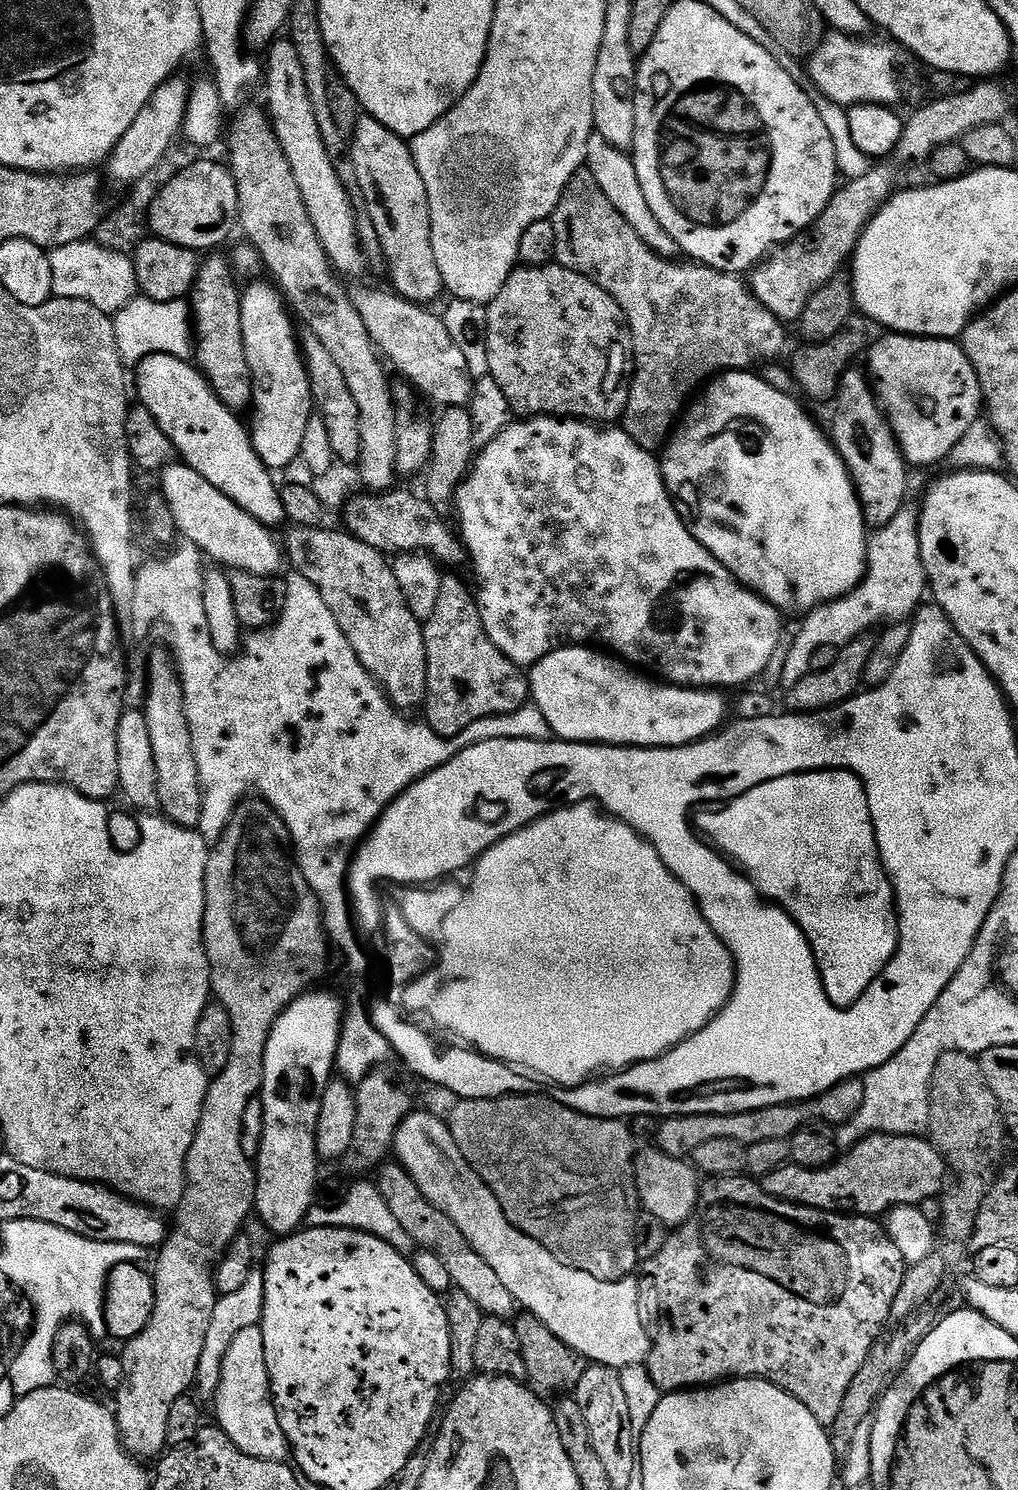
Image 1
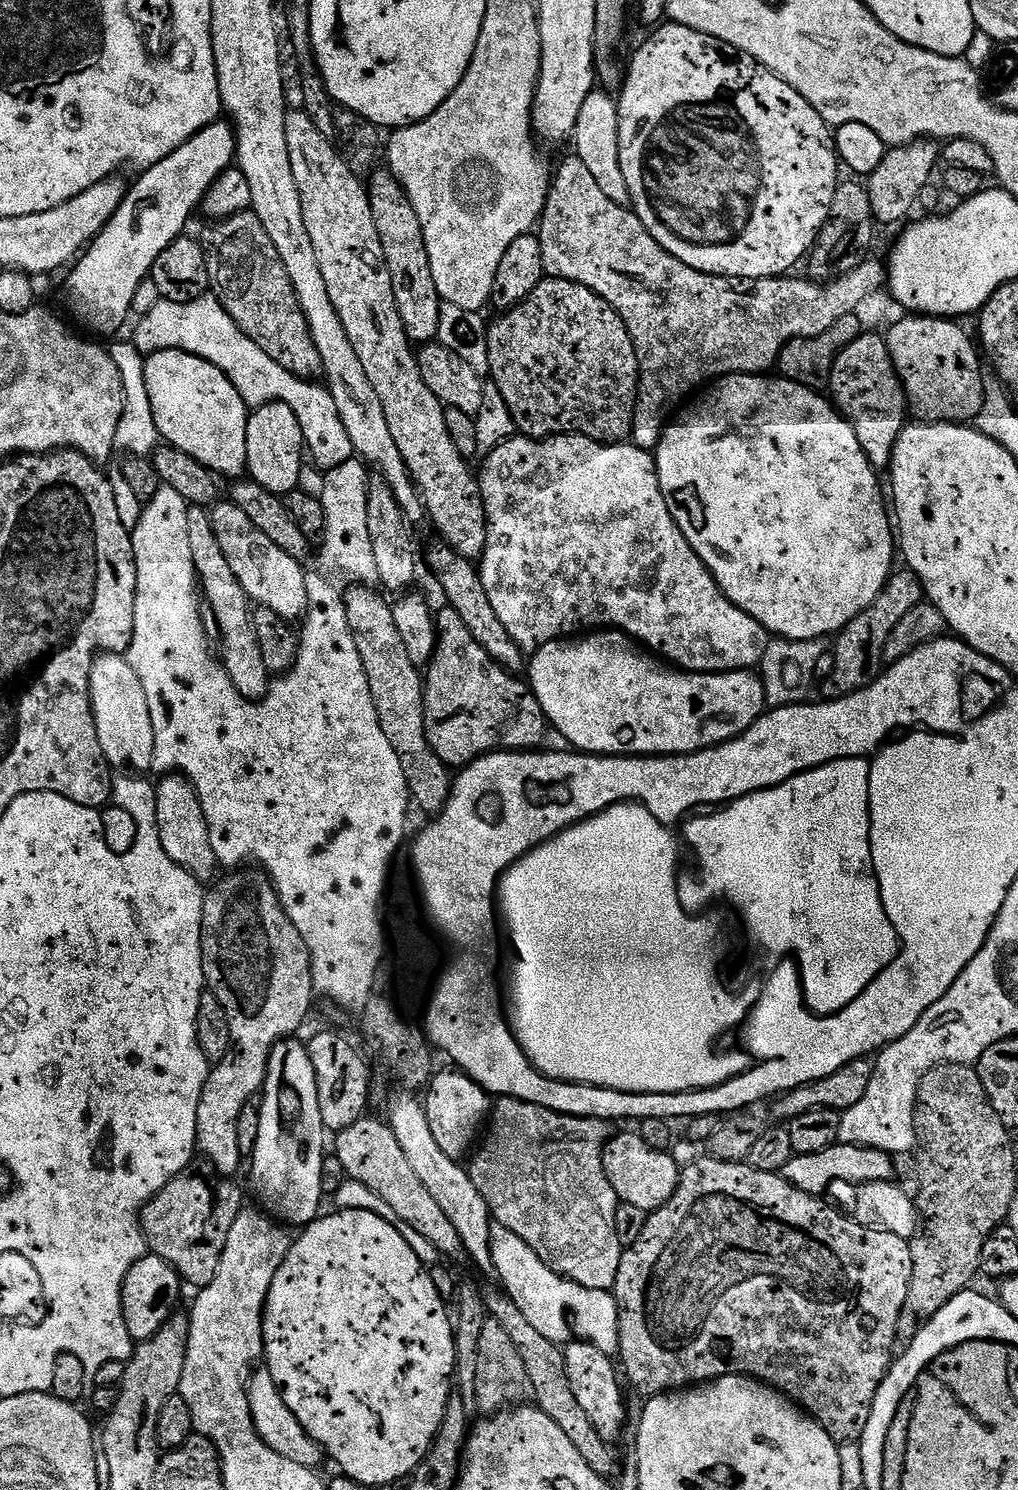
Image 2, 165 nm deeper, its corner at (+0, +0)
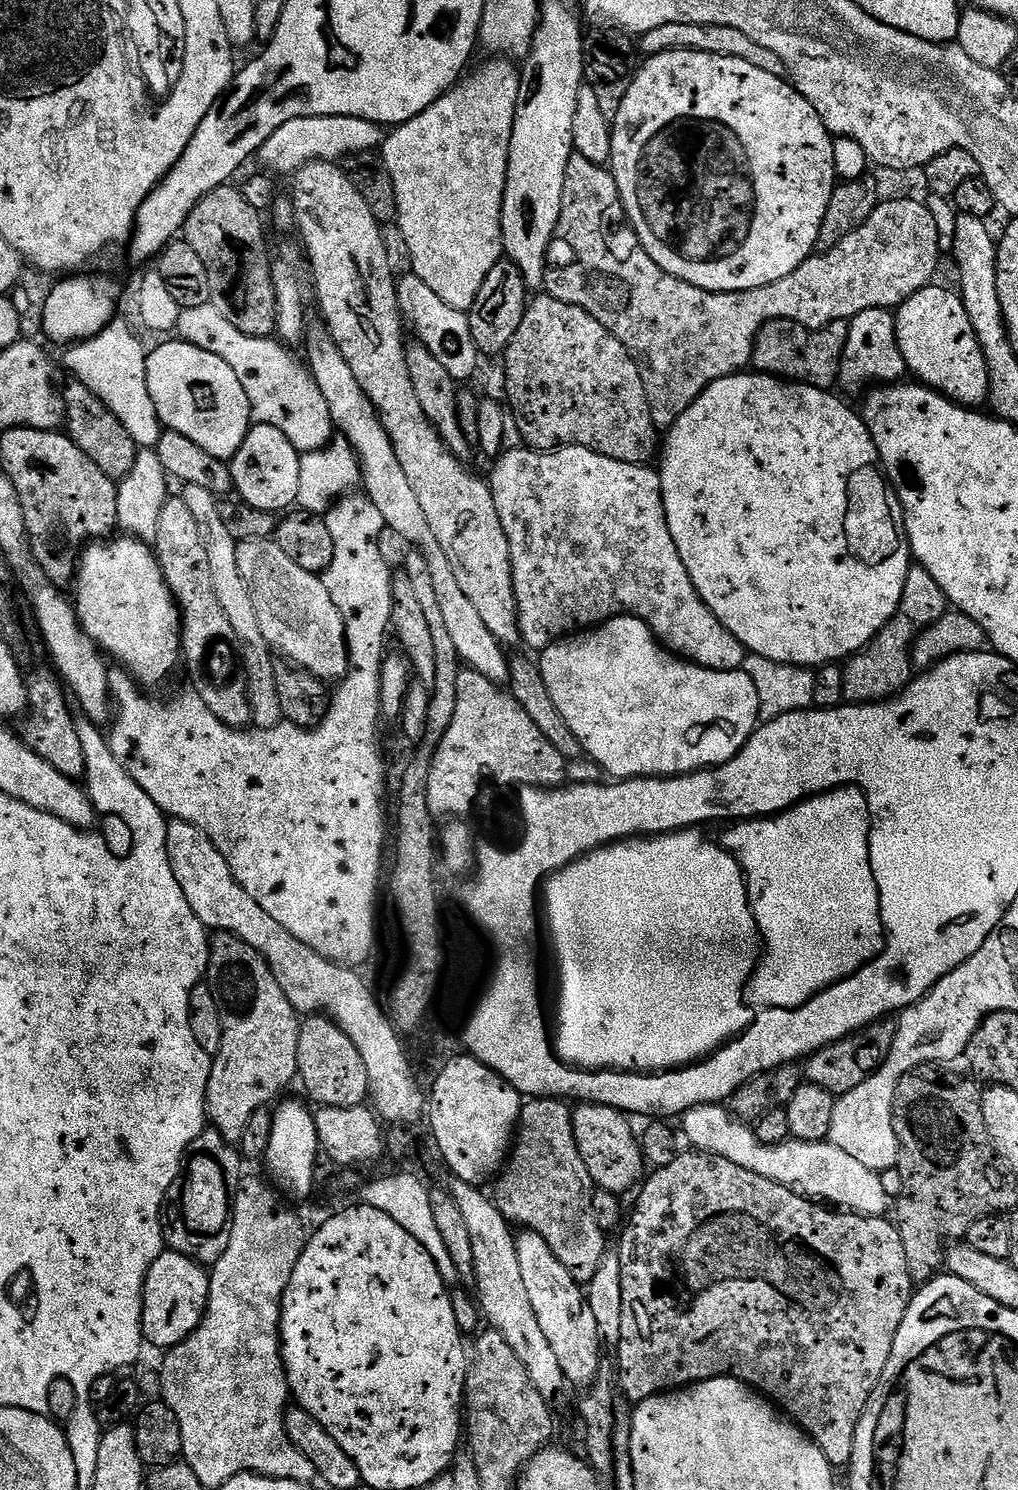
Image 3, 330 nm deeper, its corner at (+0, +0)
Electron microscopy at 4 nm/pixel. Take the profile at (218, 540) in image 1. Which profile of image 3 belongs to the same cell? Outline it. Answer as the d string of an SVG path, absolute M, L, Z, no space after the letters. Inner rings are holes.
M275 539L242 540L236 549L238 571L250 586L250 602L254 602L262 635L273 653L281 652L287 663L306 669L317 680L332 682L343 677L348 671L348 639L342 614L338 614L323 579L315 572L302 570L276 545Z

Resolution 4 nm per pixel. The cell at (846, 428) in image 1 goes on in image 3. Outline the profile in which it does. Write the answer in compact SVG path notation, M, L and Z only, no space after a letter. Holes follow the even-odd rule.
M871 308L862 310L862 314L853 316L848 321L848 337L846 350L840 363L841 385L848 388L864 388L869 386L892 386L903 381L909 375L906 358L902 358L902 350L898 346L896 333L896 314L890 308Z

